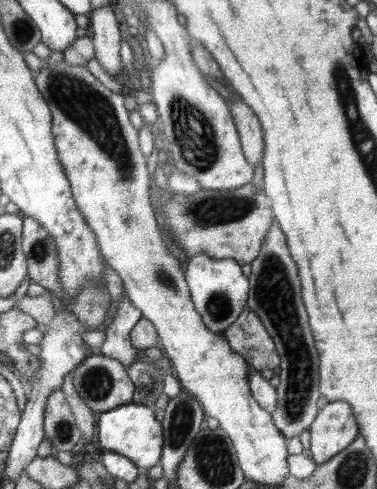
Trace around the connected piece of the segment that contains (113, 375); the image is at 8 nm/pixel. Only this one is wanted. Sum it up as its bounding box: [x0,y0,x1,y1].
[71,354,135,413]

